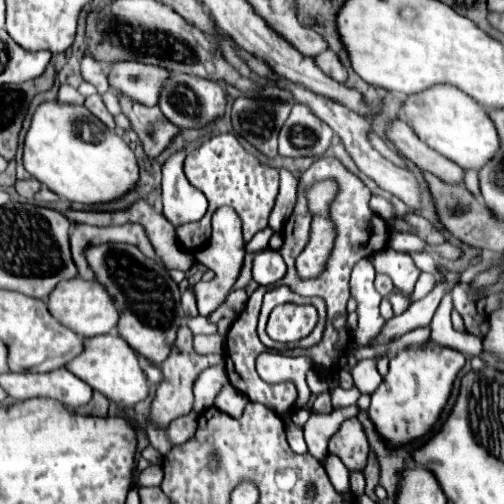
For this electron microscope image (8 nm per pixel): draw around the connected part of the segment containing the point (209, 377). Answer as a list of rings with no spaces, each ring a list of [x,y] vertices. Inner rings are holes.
[[[224,364],[220,366],[212,366],[206,368],[194,382],[194,410],[202,412],[204,408],[214,404],[214,398],[222,390],[222,386],[228,384],[228,376],[226,376],[226,368]]]

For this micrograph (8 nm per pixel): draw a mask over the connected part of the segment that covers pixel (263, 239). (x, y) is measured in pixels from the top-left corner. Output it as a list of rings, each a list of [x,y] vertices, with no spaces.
[[[270,228],[258,232],[258,234],[246,244],[246,252],[260,252],[260,250],[268,248],[268,240],[270,240],[270,236],[272,236],[272,230],[270,230]]]

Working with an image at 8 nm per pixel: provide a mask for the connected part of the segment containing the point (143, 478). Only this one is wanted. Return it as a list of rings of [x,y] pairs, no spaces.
[[[150,466],[138,474],[138,486],[160,486],[162,482],[162,466]]]

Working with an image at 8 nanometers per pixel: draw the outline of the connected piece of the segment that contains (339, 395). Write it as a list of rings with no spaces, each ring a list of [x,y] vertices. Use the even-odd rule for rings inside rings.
[[[340,386],[332,388],[332,390],[330,390],[330,394],[332,394],[332,406],[334,406],[334,408],[352,406],[352,404],[356,404],[356,400],[358,400],[358,396],[360,396],[360,392],[358,392],[356,388],[342,390]]]

